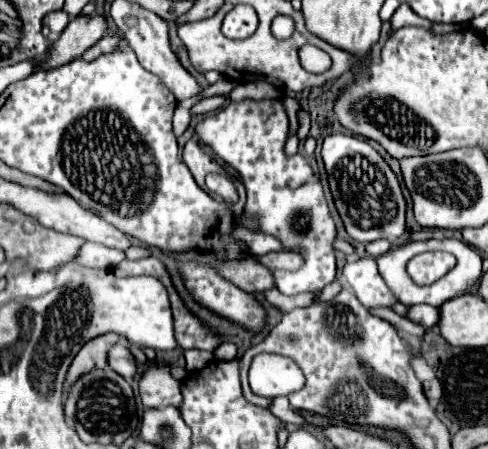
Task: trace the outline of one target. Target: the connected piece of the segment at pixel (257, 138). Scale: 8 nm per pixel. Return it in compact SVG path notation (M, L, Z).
M242 99L230 101L220 111L206 115L196 125L196 139L208 145L228 167L232 167L242 179L248 201L244 213L256 215L262 233L270 233L304 255L304 267L300 271L274 271L276 287L286 295L298 295L306 291L322 291L336 275L336 259L332 241L336 239L336 227L330 217L322 185L312 167L302 155L288 157L284 143L288 135L288 115L282 99Z

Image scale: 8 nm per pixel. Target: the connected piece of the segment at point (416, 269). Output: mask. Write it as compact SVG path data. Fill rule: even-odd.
M428 251L408 261L408 275L420 285L428 285L444 277L454 265L456 265L454 255L444 251Z

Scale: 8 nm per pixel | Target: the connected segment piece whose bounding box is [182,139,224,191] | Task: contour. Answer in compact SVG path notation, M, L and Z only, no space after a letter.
M190 139L182 151L182 159L186 163L186 167L190 169L190 173L194 175L196 183L208 191L208 187L204 185L204 177L208 173L224 173L224 169L202 149L202 145L196 139Z

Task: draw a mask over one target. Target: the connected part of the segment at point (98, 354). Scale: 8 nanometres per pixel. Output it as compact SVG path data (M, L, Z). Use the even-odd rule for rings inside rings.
M104 333L98 335L96 339L90 339L88 343L84 343L84 347L78 351L78 355L74 357L70 369L68 369L68 377L66 377L66 387L72 385L72 381L76 381L82 371L90 371L92 367L106 367L106 357L108 357L108 347L112 343L116 343L120 337L116 333Z

